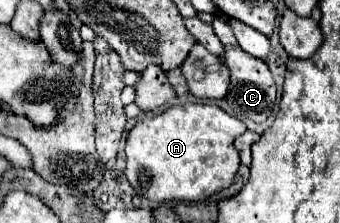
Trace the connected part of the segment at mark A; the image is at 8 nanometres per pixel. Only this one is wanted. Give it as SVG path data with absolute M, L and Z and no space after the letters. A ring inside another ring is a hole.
M178 104L166 112L140 120L126 138L126 178L138 196L152 202L198 202L210 198L214 192L228 188L238 172L240 156L234 148L234 138L244 134L246 126L238 118L226 114L218 106L210 104Z

